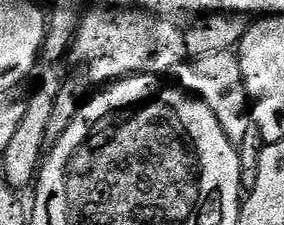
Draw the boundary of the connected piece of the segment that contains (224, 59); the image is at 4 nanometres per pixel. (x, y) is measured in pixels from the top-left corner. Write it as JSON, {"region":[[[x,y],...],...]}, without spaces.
{"region":[[[223,50],[220,53],[208,53],[202,58],[195,58],[176,66],[172,72],[173,83],[200,101],[204,102],[218,120],[227,139],[238,146],[246,138],[247,131],[252,127],[250,103],[242,80],[239,57],[233,51]]]}

